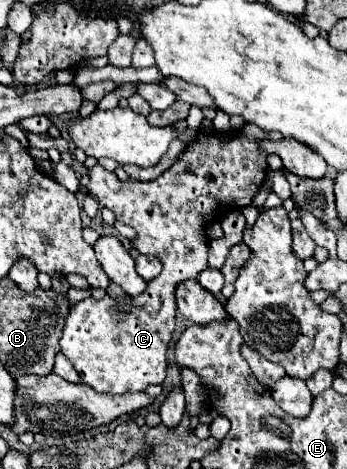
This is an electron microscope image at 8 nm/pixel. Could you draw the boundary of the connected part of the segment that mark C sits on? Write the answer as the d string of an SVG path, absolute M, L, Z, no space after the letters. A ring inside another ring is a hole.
M249 123L239 133L233 133L229 137L199 131L197 141L187 145L187 149L177 159L177 163L153 181L127 179L121 183L115 177L115 173L105 171L101 165L95 165L89 171L91 177L87 185L89 193L97 197L101 207L111 209L117 221L131 225L137 231L137 239L133 241L133 245L139 249L139 253L153 253L159 259L163 259L163 271L161 275L151 279L147 283L147 289L139 293L135 299L111 299L109 295L105 295L103 299L87 297L71 307L61 335L61 351L73 363L83 383L91 385L99 393L123 395L129 391L145 391L149 385L161 385L165 381L165 373L167 373L165 353L171 341L171 333L175 329L175 313L177 313L175 289L179 283L187 279L195 279L207 267L207 241L203 237L205 227L211 221L221 219L225 211L249 205L257 195L267 171L267 161L265 161L267 153L261 151L255 141L267 137L279 139L281 135L275 133L265 135L265 131Z

